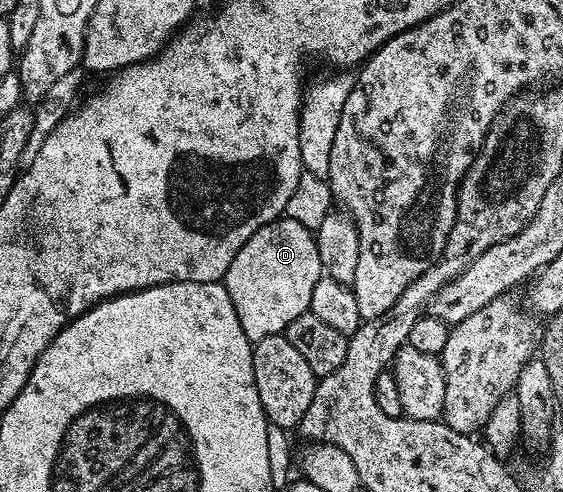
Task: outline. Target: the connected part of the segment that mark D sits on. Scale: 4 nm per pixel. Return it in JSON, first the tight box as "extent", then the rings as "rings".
{"extent":[222,217,321,345],"rings":[[[281,217],[258,229],[250,241],[238,249],[238,257],[230,261],[230,269],[224,274],[222,282],[230,293],[230,301],[234,301],[234,313],[238,313],[238,325],[242,325],[242,333],[246,333],[254,345],[262,337],[284,334],[294,317],[302,317],[302,313],[308,311],[314,285],[318,285],[321,277],[315,234],[297,220]]]}

